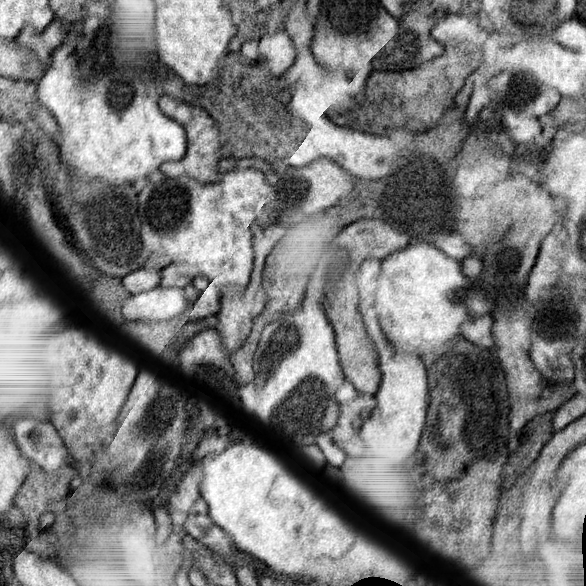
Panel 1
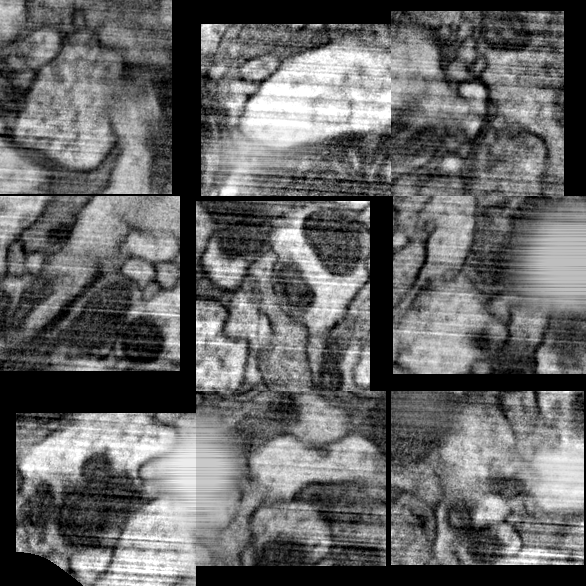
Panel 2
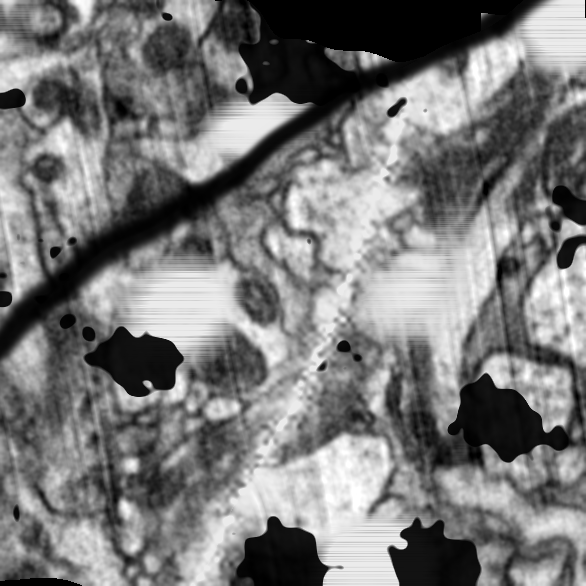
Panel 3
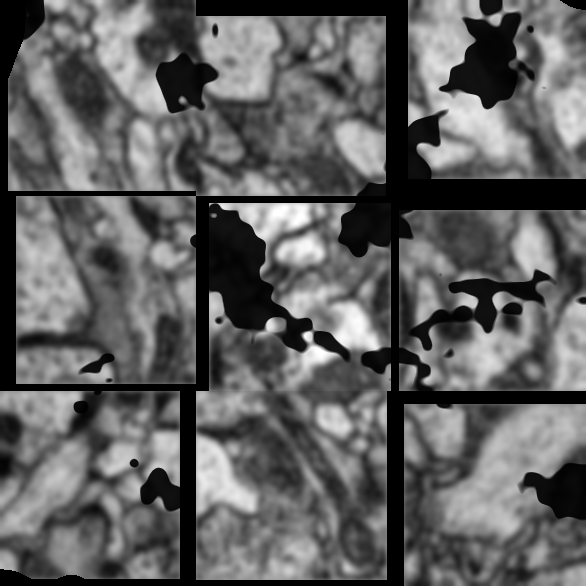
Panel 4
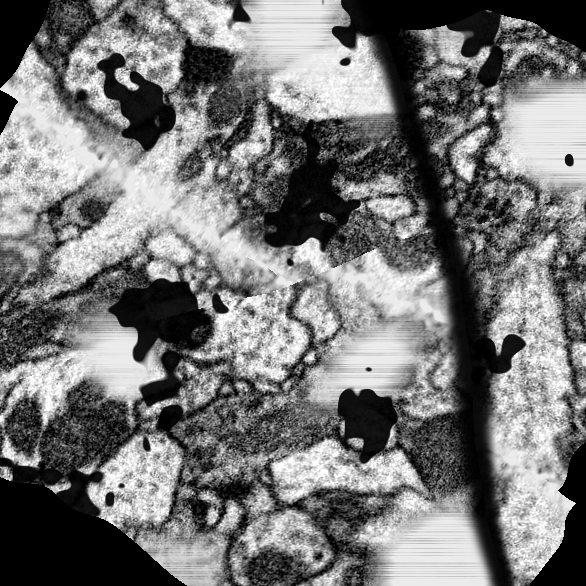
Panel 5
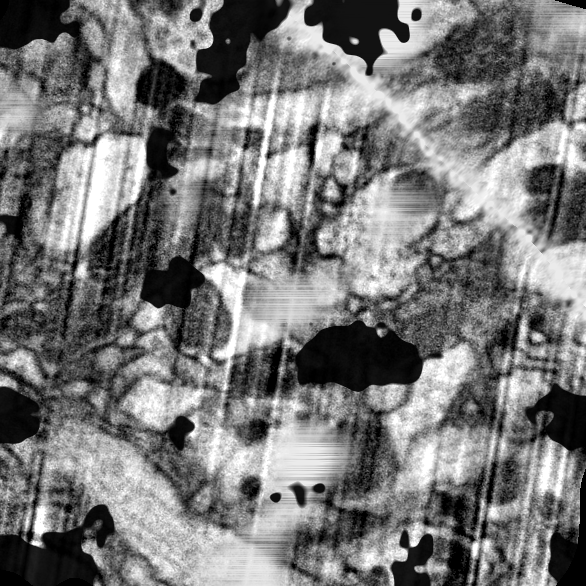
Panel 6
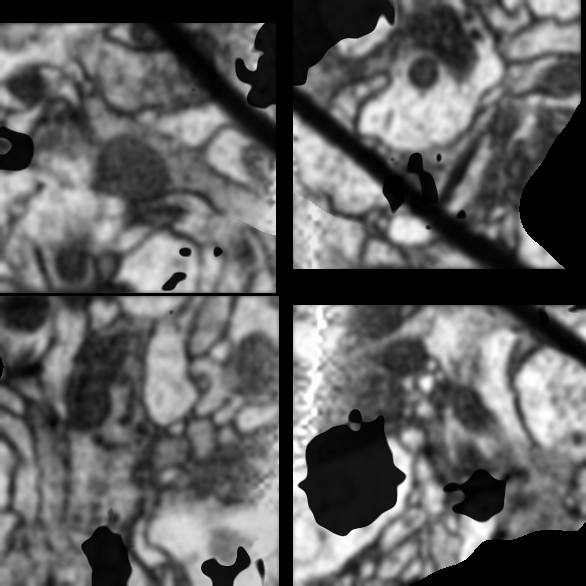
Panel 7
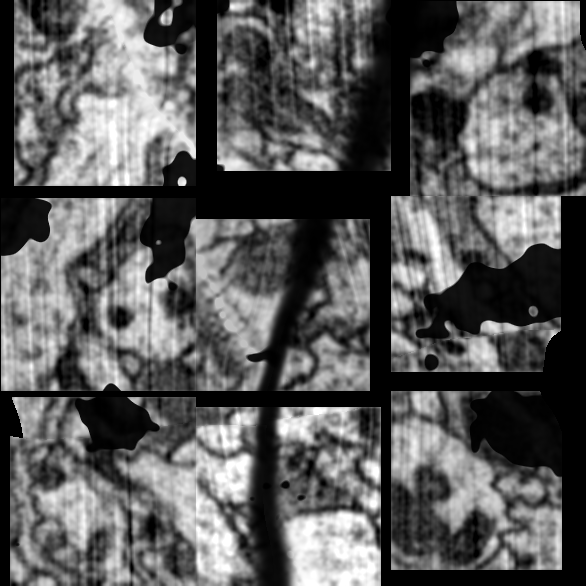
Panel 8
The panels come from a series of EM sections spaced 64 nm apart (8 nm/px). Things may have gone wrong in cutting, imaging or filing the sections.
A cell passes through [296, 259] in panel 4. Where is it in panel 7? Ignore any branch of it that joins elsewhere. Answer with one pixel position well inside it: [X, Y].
[346, 228]

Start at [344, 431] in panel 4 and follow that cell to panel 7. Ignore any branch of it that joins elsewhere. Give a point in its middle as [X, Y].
[253, 417]

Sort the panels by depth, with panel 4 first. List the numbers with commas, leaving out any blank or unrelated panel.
4, 8, 6, 5, 3, 2, 1, 7

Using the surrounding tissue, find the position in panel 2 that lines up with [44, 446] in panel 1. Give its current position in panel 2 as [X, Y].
[40, 48]

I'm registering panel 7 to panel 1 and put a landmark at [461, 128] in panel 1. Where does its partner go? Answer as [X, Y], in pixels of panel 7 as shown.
[85, 115]

